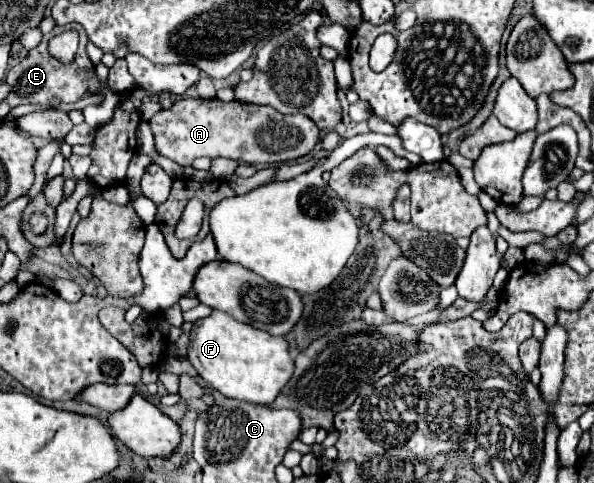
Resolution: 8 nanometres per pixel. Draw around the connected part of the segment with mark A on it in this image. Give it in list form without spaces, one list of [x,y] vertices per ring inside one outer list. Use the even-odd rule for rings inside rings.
[[[183,98],[171,108],[159,110],[149,126],[155,136],[155,148],[159,154],[171,158],[181,166],[191,166],[195,158],[233,158],[247,164],[279,164],[283,160],[295,160],[313,150],[319,140],[319,128],[305,114],[285,116],[271,106],[257,106],[245,102],[223,102]]]

